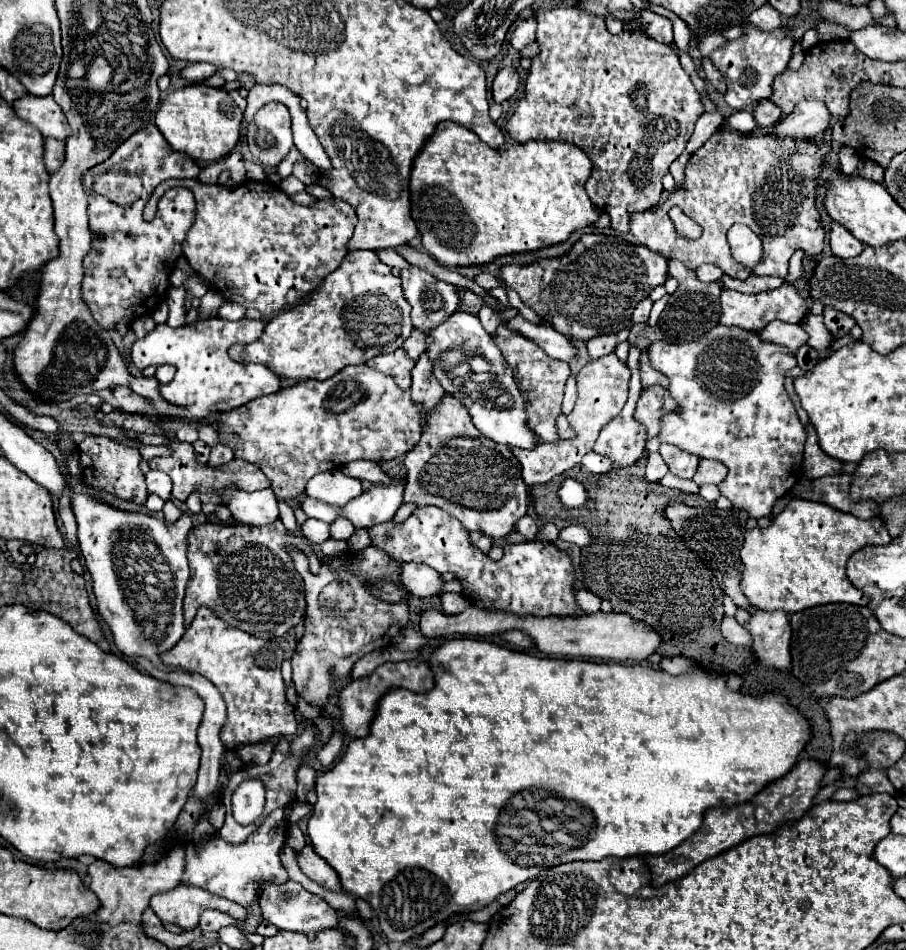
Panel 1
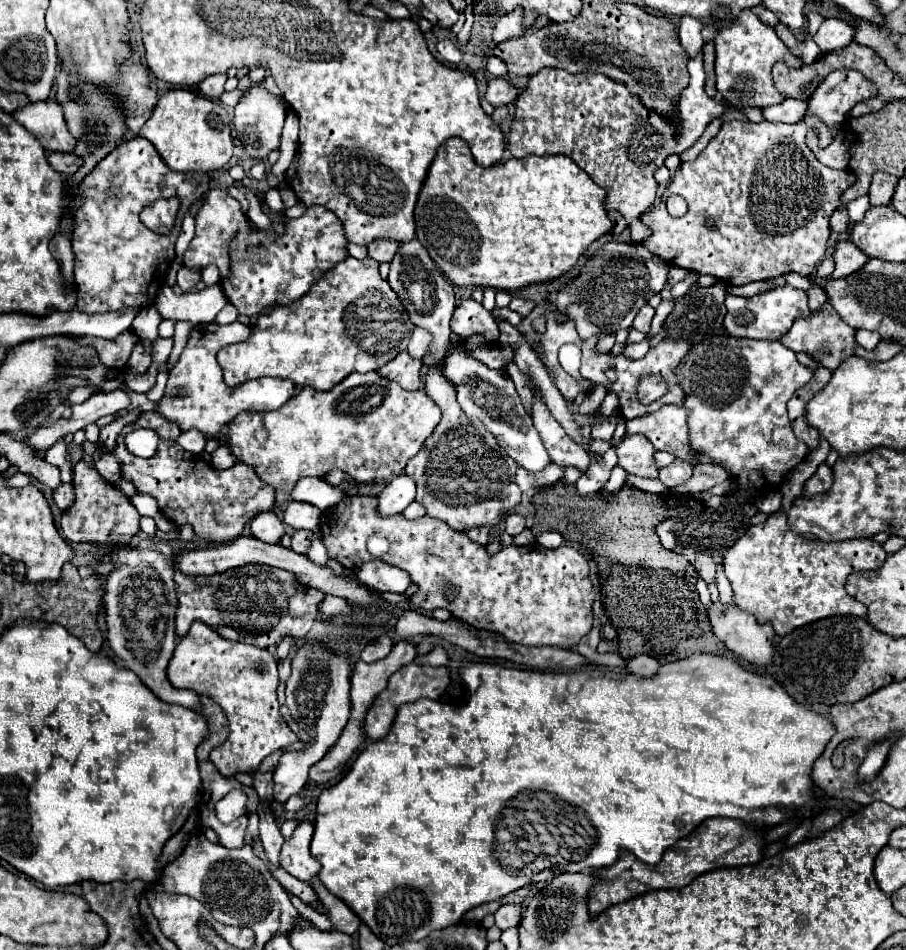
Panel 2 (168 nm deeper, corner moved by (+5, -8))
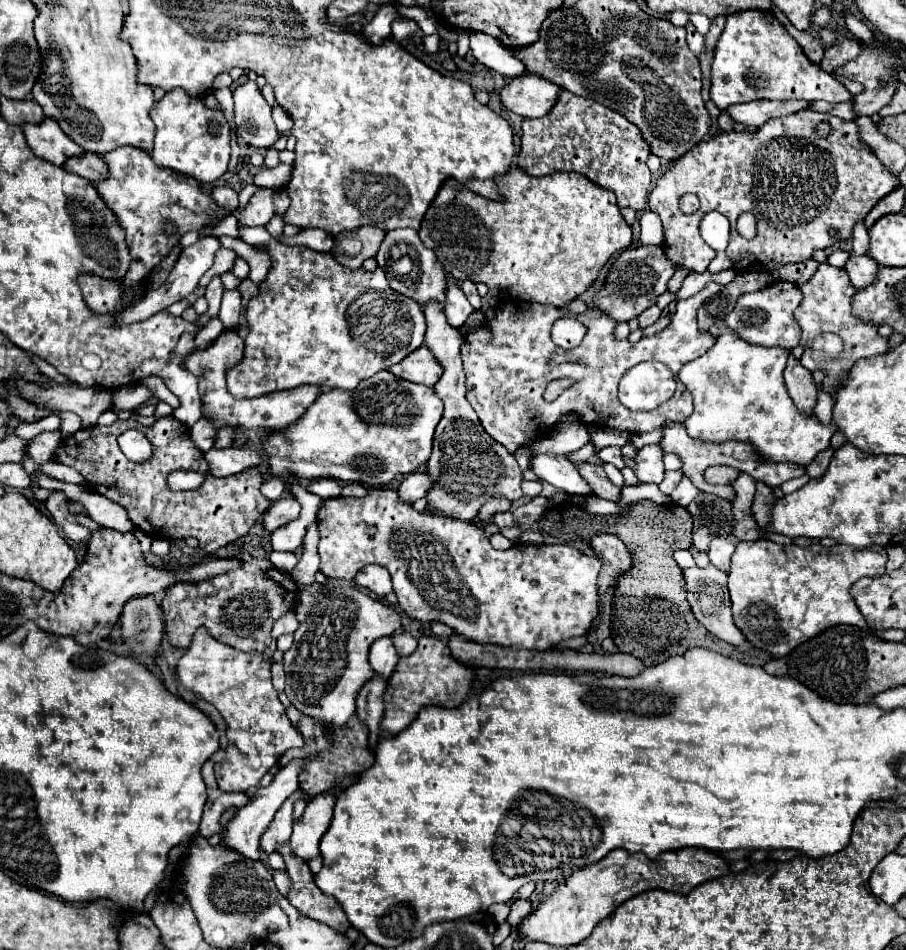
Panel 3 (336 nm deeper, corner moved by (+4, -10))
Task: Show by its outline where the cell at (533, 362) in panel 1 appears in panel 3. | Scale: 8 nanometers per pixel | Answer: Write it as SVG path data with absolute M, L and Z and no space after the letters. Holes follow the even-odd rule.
M573 463L575 467L577 467L577 471L581 473L581 477L587 481L587 485L591 487L591 491L597 495L597 497L601 497L601 499L609 499L609 501L619 501L619 493L621 493L621 489L619 487L615 487L609 479L607 479L607 475L605 475L605 471L603 471L603 467L601 465L591 465L591 463Z

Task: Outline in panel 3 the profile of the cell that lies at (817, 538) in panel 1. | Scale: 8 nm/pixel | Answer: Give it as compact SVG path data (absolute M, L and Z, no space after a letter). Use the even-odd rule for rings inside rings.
M769 539L739 541L731 557L727 581L733 617L753 647L765 649L775 657L787 655L799 643L833 625L867 629L865 617L861 617L861 611L849 595L849 587L859 577L885 575L885 563L887 551L881 545L853 549L840 544L831 548L779 545ZM789 629L801 633L787 633Z

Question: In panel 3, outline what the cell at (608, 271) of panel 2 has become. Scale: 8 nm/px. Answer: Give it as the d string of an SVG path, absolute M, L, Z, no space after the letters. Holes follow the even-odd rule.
M639 245L635 249L625 249L613 261L603 287L595 295L595 309L603 311L617 323L631 321L641 311L651 307L659 295L667 291L667 281L673 277L675 267L665 259L663 247L659 245Z

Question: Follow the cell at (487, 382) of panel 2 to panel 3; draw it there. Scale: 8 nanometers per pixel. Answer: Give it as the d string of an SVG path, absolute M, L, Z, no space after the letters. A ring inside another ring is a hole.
M533 455L531 469L541 479L569 495L591 495L575 465L563 455Z

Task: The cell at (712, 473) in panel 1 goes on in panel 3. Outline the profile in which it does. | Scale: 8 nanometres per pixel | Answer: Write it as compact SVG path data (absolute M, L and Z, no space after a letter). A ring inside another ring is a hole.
M719 465L719 467L705 469L705 481L711 485L727 485L727 483L733 483L737 477L739 477L739 471L733 467Z

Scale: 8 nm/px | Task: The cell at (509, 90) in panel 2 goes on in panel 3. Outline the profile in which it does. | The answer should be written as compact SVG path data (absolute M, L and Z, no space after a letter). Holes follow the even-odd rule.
M527 73L509 79L507 85L499 91L499 99L509 111L521 117L541 117L555 103L557 85L543 77Z

